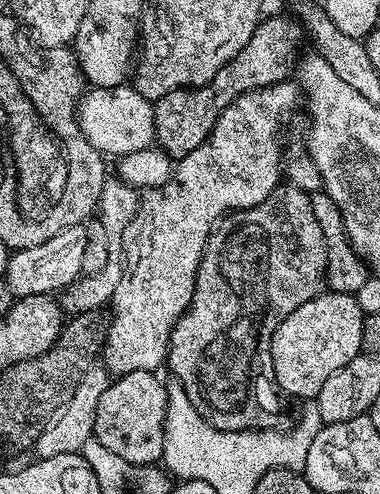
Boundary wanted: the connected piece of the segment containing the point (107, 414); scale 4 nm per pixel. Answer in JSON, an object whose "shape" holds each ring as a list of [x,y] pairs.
{"shape":[[[150,371],[125,373],[110,383],[96,403],[93,438],[101,445],[105,445],[105,449],[120,455],[122,459],[128,461],[136,461],[135,459],[147,459],[143,461],[162,460],[163,426],[159,419],[163,417],[166,411],[167,394],[164,384],[159,384],[155,378],[156,376]]]}

